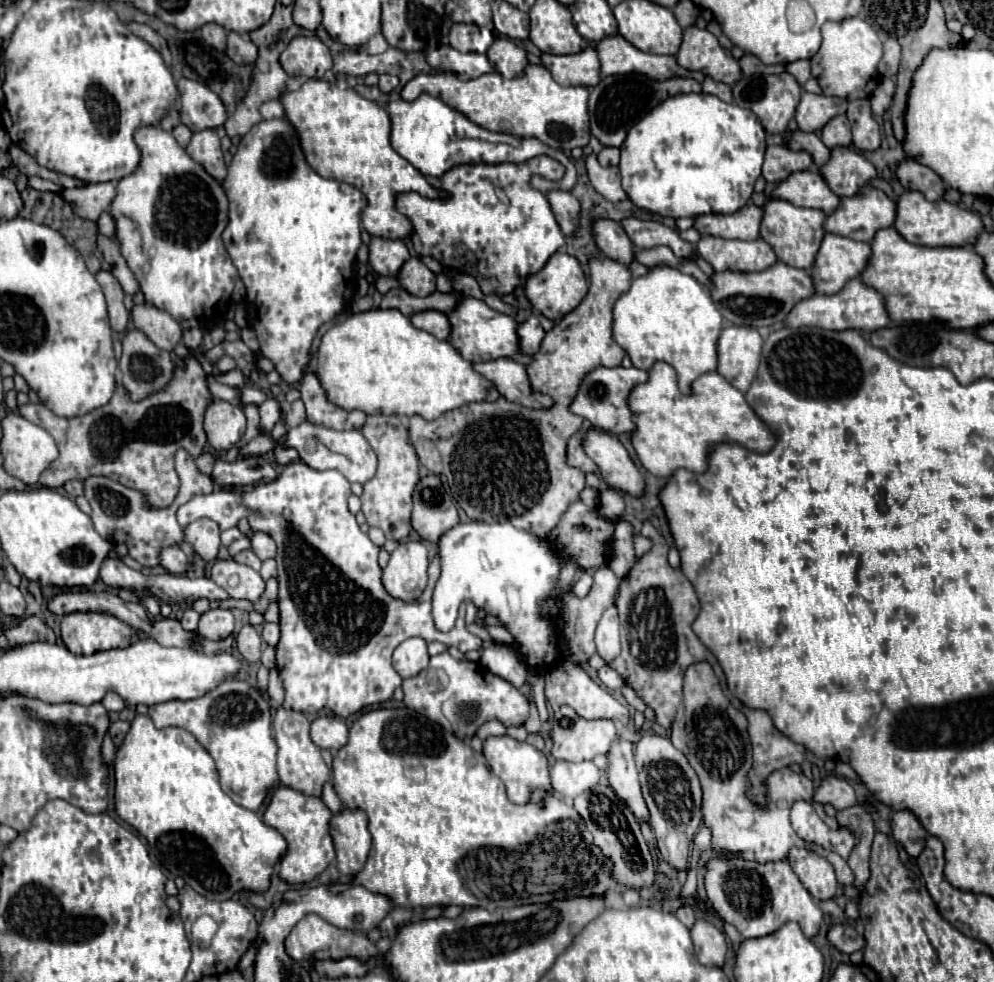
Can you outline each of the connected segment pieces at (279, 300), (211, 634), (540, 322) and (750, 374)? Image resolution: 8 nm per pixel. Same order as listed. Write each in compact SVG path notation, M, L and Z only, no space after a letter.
M269 119L269 121L261 121L257 123L239 143L237 153L233 155L233 161L229 165L229 173L223 181L223 189L227 193L229 199L229 223L223 231L223 243L227 247L227 253L231 257L231 261L235 263L239 277L245 283L247 289L247 321L249 325L255 329L257 333L257 341L261 345L261 355L271 359L275 363L275 369L281 373L283 381L287 383L297 383L303 379L303 369L309 363L309 347L319 331L319 327L323 323L329 323L335 319L335 315L347 305L349 297L353 295L353 263L355 263L355 255L357 249L361 245L361 219L359 213L365 207L365 195L355 189L349 183L343 181L335 181L335 179L325 179L321 175L317 175L305 161L303 151L299 147L297 135L293 131L293 127L285 121L285 119Z
M209 609L207 613L201 615L199 621L199 633L211 641L227 639L233 633L233 627L235 619L229 609Z
M531 315L523 325L519 325L519 351L525 355L533 355L539 351L539 343L545 337L545 333L555 325L555 321L545 319L543 315Z
M725 327L717 339L717 373L735 389L745 393L757 373L761 355L761 335L753 327Z

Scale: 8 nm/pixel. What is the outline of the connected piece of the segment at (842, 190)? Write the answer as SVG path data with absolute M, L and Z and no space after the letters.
M835 147L831 149L829 161L819 167L819 173L835 195L851 197L875 177L875 167L859 151L851 147Z

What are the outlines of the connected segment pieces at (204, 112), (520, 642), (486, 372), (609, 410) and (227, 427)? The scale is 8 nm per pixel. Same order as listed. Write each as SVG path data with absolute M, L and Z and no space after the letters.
M179 79L179 115L181 123L193 133L203 129L215 129L227 121L227 111L221 99L203 83L191 79Z
M469 521L459 523L453 529L445 531L439 541L439 559L441 559L441 577L433 591L433 621L439 631L451 631L457 619L457 609L461 601L473 601L479 609L487 611L489 615L499 617L505 627L513 633L517 649L521 651L525 663L529 667L547 669L551 667L559 657L559 645L557 645L557 633L553 623L547 619L549 615L555 617L561 613L561 601L559 599L547 599L547 595L553 591L553 585L557 583L561 561L551 549L551 545L545 539L539 539L527 531L515 529L511 523L483 523L483 521Z
M499 357L485 363L475 363L473 369L481 373L485 379L493 383L493 387L511 403L519 403L525 407L551 407L551 397L533 393L529 387L529 379L525 367L509 357Z
M597 367L591 373L585 375L585 379L579 385L579 391L569 405L569 411L587 419L593 427L599 427L607 433L631 433L635 429L631 421L631 411L627 405L629 391L637 385L647 381L647 371L641 371L637 367Z
M213 401L205 411L205 433L213 449L231 449L245 433L245 415L227 401Z

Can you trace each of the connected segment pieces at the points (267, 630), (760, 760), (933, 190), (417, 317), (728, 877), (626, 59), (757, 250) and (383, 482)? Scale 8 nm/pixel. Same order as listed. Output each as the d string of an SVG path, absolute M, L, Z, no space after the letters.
M265 623L263 625L263 641L271 647L279 643L279 625L277 623Z
M735 703L735 707L739 707L749 721L749 735L751 735L751 743L753 743L753 769L751 769L751 795L755 797L755 801L765 803L765 795L763 795L763 781L771 771L783 769L791 763L801 763L805 757L805 747L799 743L793 743L789 737L785 737L771 721L767 711L759 711L759 709L749 709L749 707L741 707L741 703Z
M903 159L899 165L897 165L897 179L901 181L901 185L905 187L905 189L913 189L913 191L919 191L927 201L937 201L937 199L941 199L941 195L943 195L943 185L941 185L941 181L939 181L939 185L935 185L937 183L937 173L931 169L931 167L927 167L927 165L921 165L919 161L915 161L915 159Z
M421 311L421 313L415 313L415 315L411 315L411 323L417 329L423 329L423 331L435 335L437 339L449 339L451 325L447 321L447 315L441 313L441 311Z
M739 855L713 857L705 865L703 881L711 907L727 923L731 923L743 935L743 939L771 935L789 921L797 921L801 925L801 931L811 939L819 933L819 927L823 923L823 911L819 909L811 893L801 885L787 859L777 863L757 863L747 861Z
M621 35L601 39L597 45L597 55L601 63L601 75L625 75L625 73L643 73L651 79L669 79L669 77L695 77L699 83L705 79L703 73L689 73L677 65L673 55L655 55L645 53L627 43Z
M703 235L695 249L715 271L723 271L723 267L731 267L733 271L763 271L777 261L773 249L763 239L735 241Z
M367 415L361 433L371 443L379 459L375 477L363 485L361 503L365 519L369 525L379 527L387 539L401 541L411 531L411 493L415 489L415 483L419 481L419 459L407 437L405 421L395 415Z

